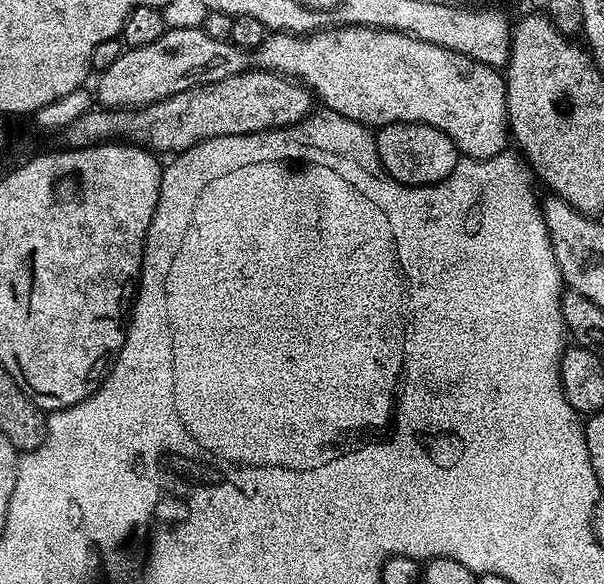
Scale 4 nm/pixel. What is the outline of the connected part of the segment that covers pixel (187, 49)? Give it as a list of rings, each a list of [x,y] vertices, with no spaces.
[[[167,28],[165,33],[160,35],[154,43],[147,46],[136,46],[127,48],[112,63],[112,67],[101,70],[102,77],[96,84],[96,97],[103,106],[106,107],[141,107],[153,105],[156,101],[167,101],[172,95],[177,93],[189,93],[197,85],[212,85],[214,82],[231,77],[243,72],[242,53],[236,46],[230,45],[229,40],[221,41],[212,39],[206,33],[205,28],[176,29]]]

